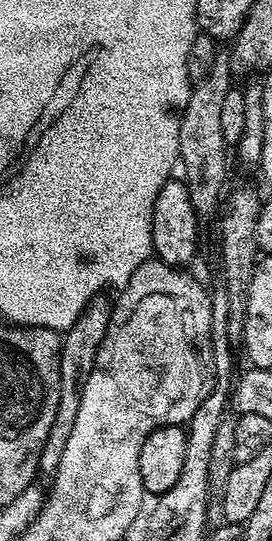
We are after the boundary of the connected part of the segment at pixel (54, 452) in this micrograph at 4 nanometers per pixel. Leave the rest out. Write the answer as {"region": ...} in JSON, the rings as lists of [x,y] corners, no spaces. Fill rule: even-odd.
{"region":[[[106,293],[99,294],[83,309],[83,314],[77,316],[75,323],[65,331],[61,338],[59,348],[59,371],[61,372],[61,388],[59,389],[59,399],[57,400],[57,416],[53,416],[53,428],[49,428],[49,436],[41,448],[39,457],[39,474],[45,476],[54,476],[59,470],[61,456],[65,452],[65,444],[69,444],[69,436],[73,433],[73,424],[77,424],[77,412],[81,412],[81,392],[85,392],[85,380],[89,380],[89,372],[93,372],[97,352],[101,348],[101,340],[105,340],[109,320],[111,319],[112,299]]]}

